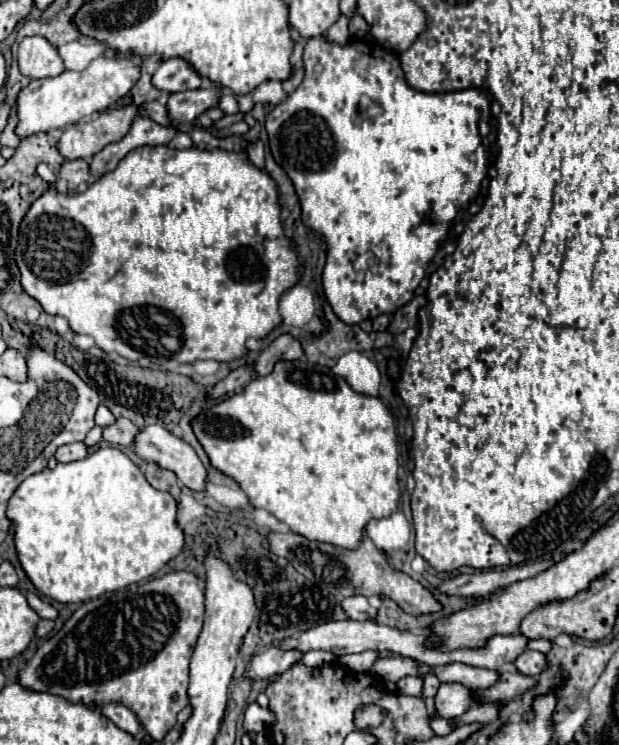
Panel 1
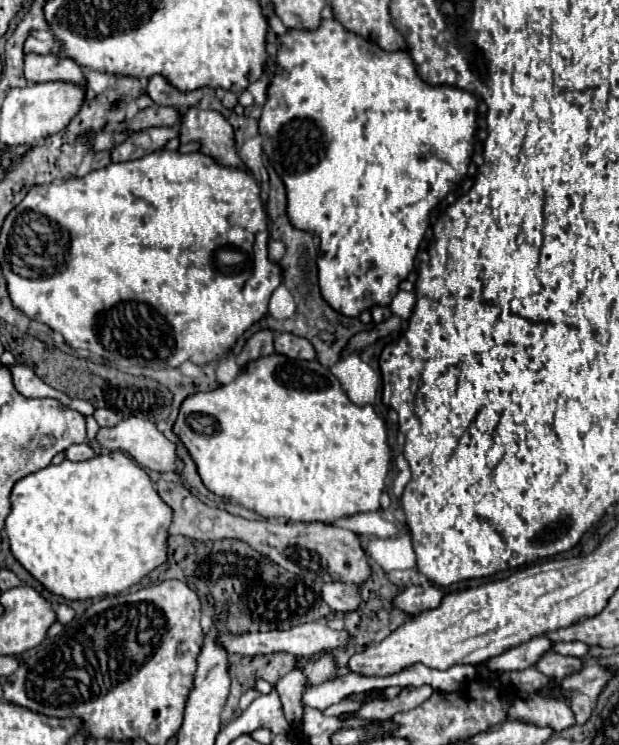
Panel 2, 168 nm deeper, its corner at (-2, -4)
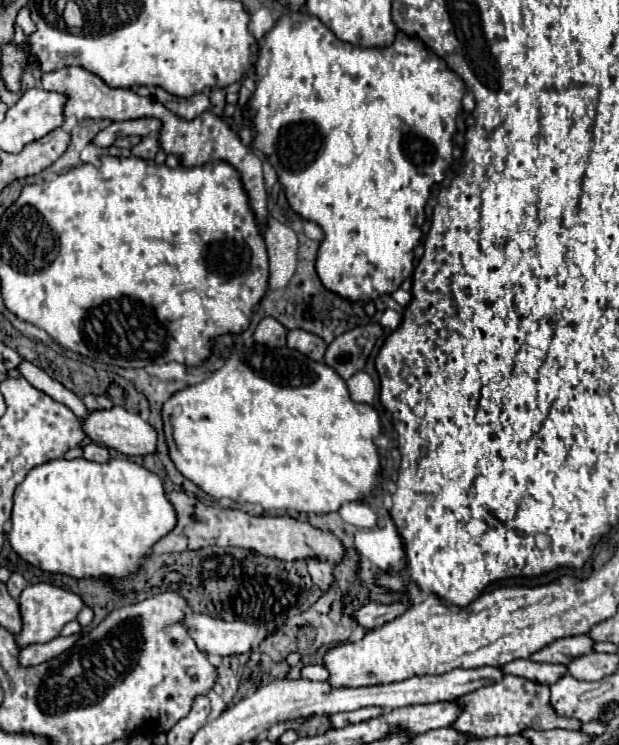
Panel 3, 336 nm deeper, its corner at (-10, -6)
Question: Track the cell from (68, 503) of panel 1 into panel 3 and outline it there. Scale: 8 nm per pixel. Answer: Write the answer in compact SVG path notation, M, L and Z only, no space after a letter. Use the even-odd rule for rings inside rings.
M118 457L108 463L94 463L80 459L52 459L34 467L26 479L16 487L12 529L8 533L12 549L30 565L50 571L66 573L70 577L126 577L140 569L152 545L170 533L176 525L176 511L164 495L162 479L130 459Z

